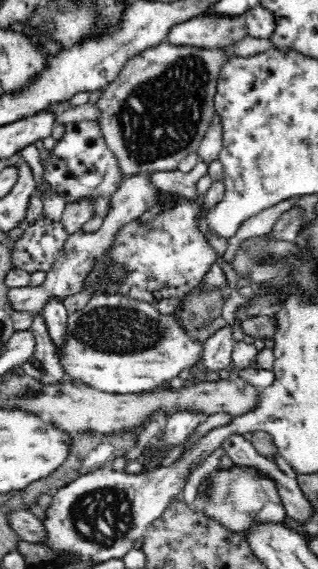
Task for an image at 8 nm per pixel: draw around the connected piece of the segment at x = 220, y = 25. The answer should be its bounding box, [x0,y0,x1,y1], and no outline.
[166,16,248,46]

